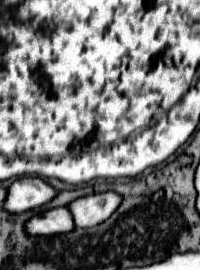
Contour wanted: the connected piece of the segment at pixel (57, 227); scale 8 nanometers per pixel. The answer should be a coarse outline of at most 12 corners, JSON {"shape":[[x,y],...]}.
{"shape":[[69,208],[45,210],[27,224],[33,236],[75,230]]}

